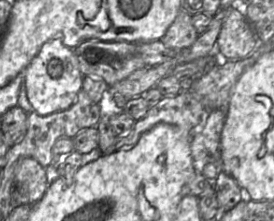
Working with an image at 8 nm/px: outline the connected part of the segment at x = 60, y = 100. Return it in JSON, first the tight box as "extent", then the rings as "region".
{"extent":[25,37,83,116],"region":[[[61,37],[52,38],[44,43],[26,67],[25,73],[27,98],[33,107],[33,112],[41,116],[68,109],[82,89],[83,74],[79,69],[78,58],[74,49],[64,45]]]}

